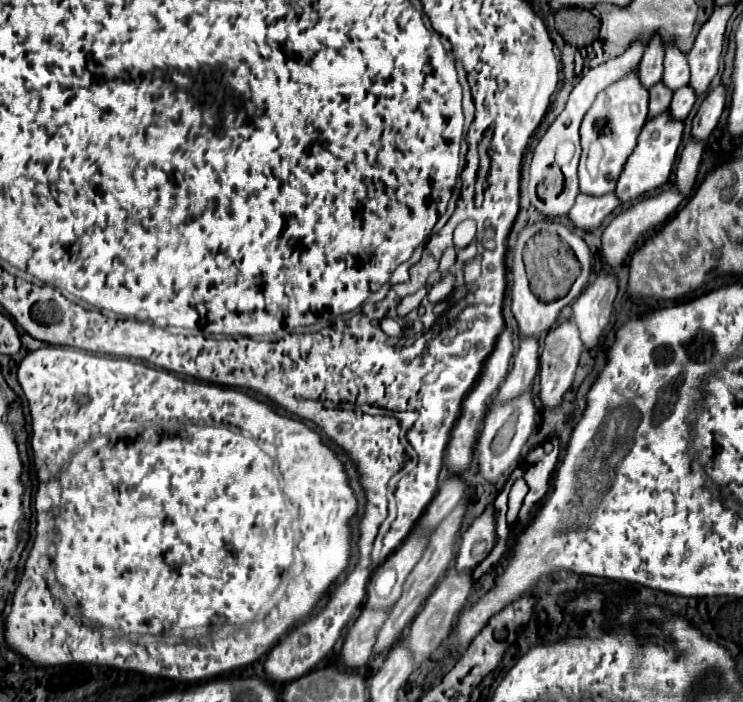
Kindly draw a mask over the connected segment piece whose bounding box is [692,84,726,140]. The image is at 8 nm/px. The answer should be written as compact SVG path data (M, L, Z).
M718 84L708 96L706 100L700 104L694 122L692 122L692 138L696 140L706 140L710 136L710 132L716 128L718 118L722 116L726 106L726 86Z

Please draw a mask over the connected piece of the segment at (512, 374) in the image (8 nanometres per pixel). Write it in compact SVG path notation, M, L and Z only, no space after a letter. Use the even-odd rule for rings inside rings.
M524 336L518 344L518 352L514 354L512 368L508 372L508 378L498 390L500 400L516 398L516 394L522 394L536 378L538 374L538 340L534 336Z

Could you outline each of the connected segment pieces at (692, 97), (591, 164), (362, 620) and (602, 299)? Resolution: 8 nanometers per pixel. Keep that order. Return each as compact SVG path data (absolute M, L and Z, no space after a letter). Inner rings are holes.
M684 86L684 88L676 90L674 98L672 98L672 104L670 104L672 116L684 120L688 116L688 112L692 110L694 102L696 102L696 92L692 90L692 86Z
M632 70L632 74L626 74L624 78L620 78L620 82L614 82L596 96L596 102L590 106L580 126L582 136L582 156L578 168L580 192L592 196L614 192L618 176L636 146L642 126L648 120L648 94L650 92L644 90L644 86L640 86L638 70Z
M364 608L358 620L350 626L344 646L342 646L342 662L344 666L352 670L360 670L368 664L368 658L372 654L376 634L380 632L380 626L386 622L390 610L382 612L376 608Z
M600 274L574 302L574 322L580 330L584 348L598 344L602 330L606 328L614 298L618 294L618 280L612 274Z

